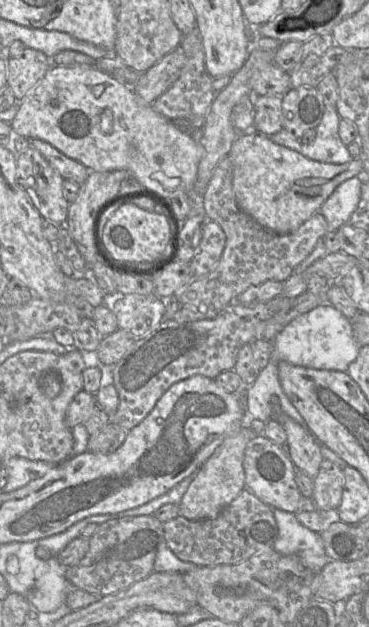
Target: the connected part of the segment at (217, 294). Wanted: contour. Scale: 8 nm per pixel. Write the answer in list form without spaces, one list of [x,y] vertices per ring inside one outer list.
[[[226,156],[214,169],[202,202],[202,211],[207,219],[217,222],[225,233],[226,242],[222,256],[216,268],[208,275],[194,278],[178,293],[165,299],[164,319],[178,322],[212,319],[227,305],[236,302],[238,295],[249,287],[265,281],[286,281],[294,268],[312,252],[318,239],[327,233],[327,221],[319,211],[289,234],[276,234],[262,227],[239,208],[232,181],[232,164]]]

